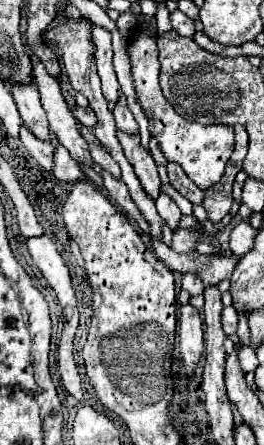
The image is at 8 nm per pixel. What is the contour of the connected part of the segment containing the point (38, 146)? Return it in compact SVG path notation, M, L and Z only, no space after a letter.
M22 125L22 129L20 129L20 141L22 141L22 145L28 149L28 153L40 163L42 169L52 171L52 167L54 167L52 149L54 149L54 145L52 145L50 141L42 141L42 139L34 137L28 129L24 129L24 125Z

